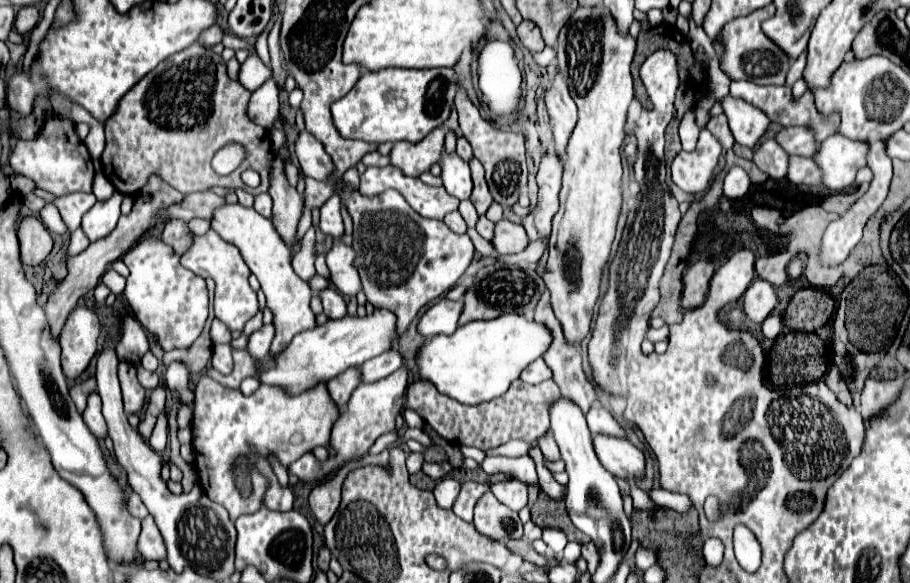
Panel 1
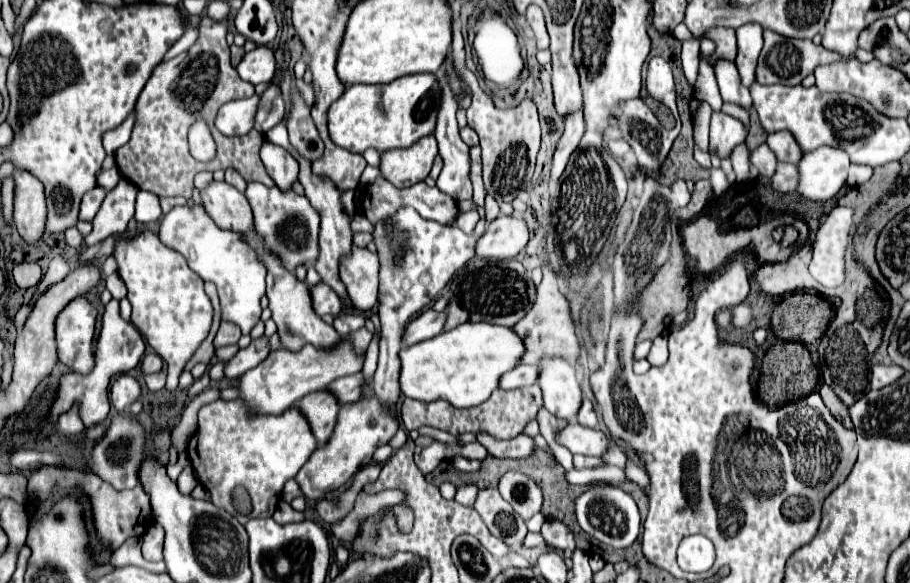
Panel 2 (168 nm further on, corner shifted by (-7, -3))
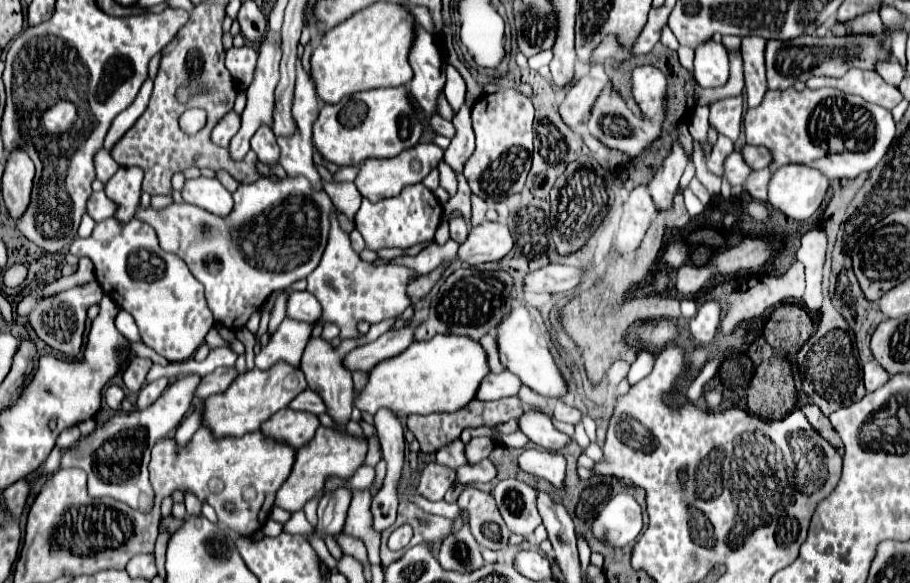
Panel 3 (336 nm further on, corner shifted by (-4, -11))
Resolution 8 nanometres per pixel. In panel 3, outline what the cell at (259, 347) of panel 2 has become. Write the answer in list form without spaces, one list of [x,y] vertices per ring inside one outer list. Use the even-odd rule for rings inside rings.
[[[219,367],[217,371],[213,371],[211,375],[203,377],[199,389],[197,389],[197,397],[209,397],[213,393],[221,393],[229,387],[229,383],[233,383],[233,379],[239,375],[237,367]]]

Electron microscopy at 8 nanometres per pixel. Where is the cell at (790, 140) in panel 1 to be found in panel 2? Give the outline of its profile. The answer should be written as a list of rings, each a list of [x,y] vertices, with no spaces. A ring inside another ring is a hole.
[[[776,131],[770,133],[766,137],[766,145],[772,149],[772,153],[776,155],[778,161],[788,161],[788,163],[798,163],[802,157],[802,151],[798,147],[798,143],[794,141],[792,133],[788,135],[788,131]]]

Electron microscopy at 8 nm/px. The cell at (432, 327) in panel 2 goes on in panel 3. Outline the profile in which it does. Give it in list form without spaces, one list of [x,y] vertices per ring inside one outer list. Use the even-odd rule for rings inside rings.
[[[411,327],[387,331],[377,341],[353,349],[345,357],[345,367],[349,367],[349,371],[355,371],[355,369],[371,371],[377,363],[391,359],[399,355],[401,351],[405,351],[413,341],[415,341],[415,331]]]

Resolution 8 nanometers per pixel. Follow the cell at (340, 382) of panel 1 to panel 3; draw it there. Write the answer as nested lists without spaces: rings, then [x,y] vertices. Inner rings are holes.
[[[291,407],[285,411],[277,411],[269,423],[261,429],[267,437],[273,437],[277,441],[285,441],[293,447],[303,447],[307,445],[313,437],[315,431],[319,429],[319,419],[313,413],[307,411],[293,411]]]

